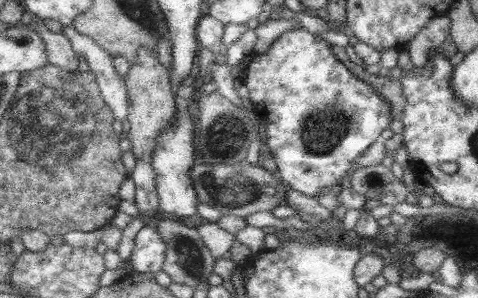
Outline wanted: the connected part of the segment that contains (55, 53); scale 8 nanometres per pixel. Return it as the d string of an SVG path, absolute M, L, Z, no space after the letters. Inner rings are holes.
M39 25L33 29L47 44L51 64L70 72L76 72L79 69L78 53L62 32L55 34L53 31L49 31L45 25Z

